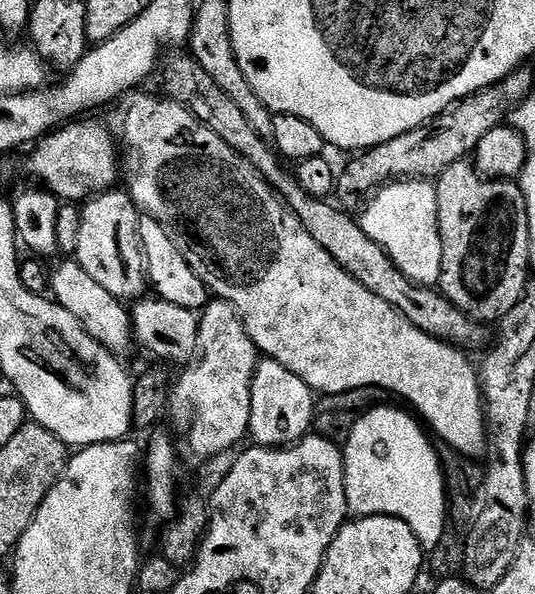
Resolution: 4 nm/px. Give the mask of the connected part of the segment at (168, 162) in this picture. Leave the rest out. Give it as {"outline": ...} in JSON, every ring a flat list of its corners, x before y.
{"outline":[[131,92,127,94,114,107,114,109,116,108,115,115,112,116,111,122,109,121,109,129,116,143,121,147,122,153,123,150,127,153,125,166,126,169,127,166,131,169,131,187,129,187,131,201,134,202,136,210,148,218,155,218,166,228,167,235,175,242,181,256,185,258,189,268,199,277,200,281,207,286,208,291,218,301,227,303,235,311,238,321,243,324,244,332,248,338,253,340,260,355,289,368,289,372,293,372,293,376,300,378,312,392,319,396,340,394,366,386,370,386,376,391,388,390,391,394,400,394,405,401,412,402,419,409,420,415,418,414,418,417,428,427,431,425,435,429,436,435,434,434,434,437,436,439,439,437,438,441,442,445,453,447,458,454,464,454,466,458,478,459,480,457,478,454,482,450,484,453,488,449,489,439,485,425,483,392,479,389,479,375,476,367,474,365,471,367,467,363,468,355,462,349,452,346,450,342,443,342,442,339,434,338,432,334,427,334,421,328,414,326,397,308,393,308,388,302,381,300,381,296,369,292,369,288,362,286,357,279,349,276,349,272,341,269,337,260,333,260,333,256,329,256,329,252,325,252,325,248,321,248,321,244,317,244,317,240,313,240,313,236,309,236,309,232,305,232,301,220,297,220,294,212,287,209,287,203,271,189,271,185,259,175,257,168,253,168,253,164,249,164,249,160,245,160,240,154,233,152,233,148,229,148,229,144,225,144,225,140,221,140,221,136,217,136,217,132,213,132,199,123,180,102,170,101,163,96,154,98,151,94,141,93]]}

